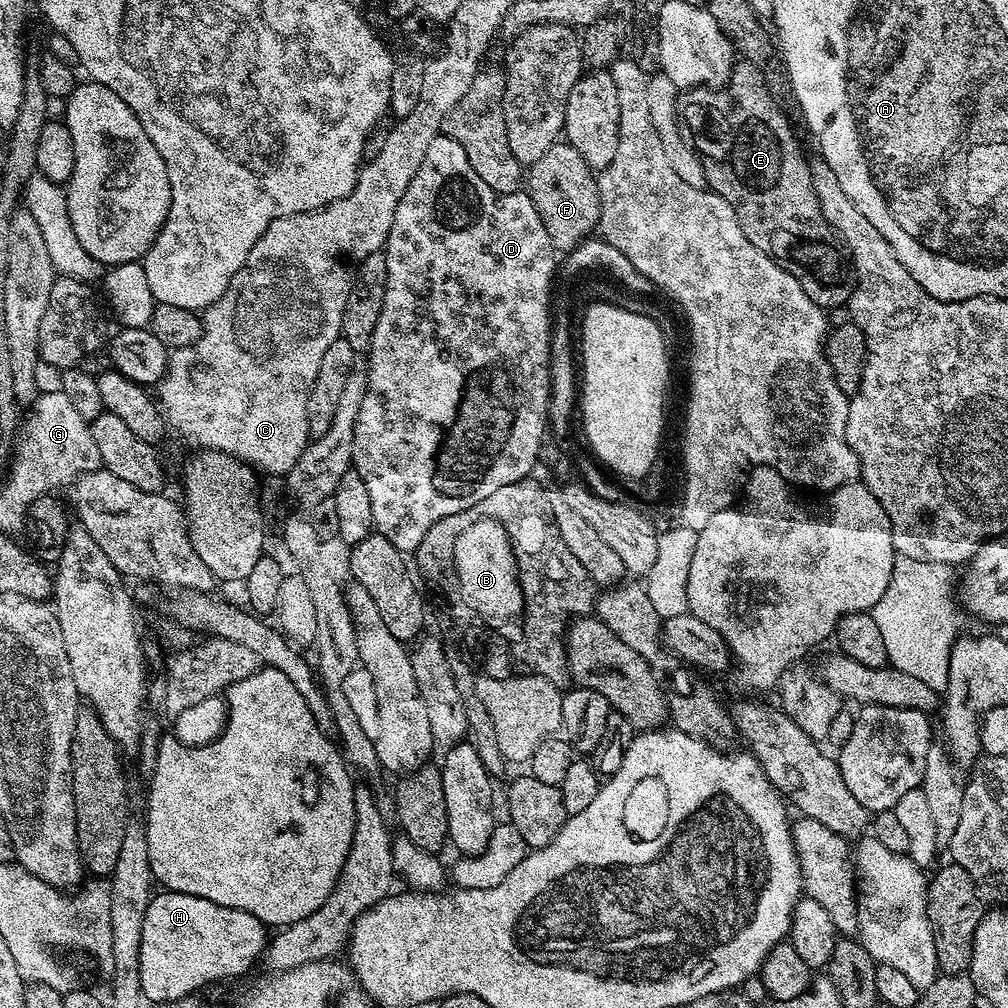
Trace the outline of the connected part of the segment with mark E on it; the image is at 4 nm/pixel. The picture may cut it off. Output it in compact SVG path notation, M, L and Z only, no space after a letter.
M741 59L724 87L687 89L679 97L678 115L704 161L707 187L730 202L746 238L794 274L817 306L843 309L854 287L849 257L822 214L810 178L809 157L804 157L760 72L757 65Z

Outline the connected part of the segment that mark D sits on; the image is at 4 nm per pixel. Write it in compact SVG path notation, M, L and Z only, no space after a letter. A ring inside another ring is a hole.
M441 134L441 135L438 135L438 136L436 136L436 137L435 137L435 138L434 138L434 142L430 142L430 146L429 146L429 148L427 148L427 150L426 150L426 158L422 158L422 166L418 166L418 174L414 174L414 178L413 178L413 179L412 179L412 181L410 181L410 186L406 186L406 194L402 194L402 202L398 202L398 210L394 210L394 223L393 223L393 224L392 224L392 225L391 225L391 226L390 226L390 234L389 234L389 235L388 235L388 237L387 237L387 238L386 238L386 242L385 242L385 243L384 243L384 247L383 247L383 249L382 249L382 251L383 251L383 253L384 253L384 257L385 257L385 258L386 258L386 294L385 294L385 295L384 295L384 297L383 297L383 298L382 298L382 314L378 314L378 326L374 326L374 334L373 334L373 335L372 335L372 341L371 341L371 342L370 342L370 346L369 346L369 347L368 347L368 348L367 348L367 350L366 350L366 357L367 357L367 356L368 356L368 364L367 364L367 363L366 363L366 371L367 371L367 374L368 374L368 389L367 389L367 390L366 390L366 392L365 392L365 394L364 394L364 397L363 397L363 398L362 398L362 404L361 404L361 405L360 405L360 406L358 406L358 420L357 420L357 421L356 421L356 422L354 422L354 450L353 450L353 451L352 451L352 468L353 468L353 469L354 469L354 471L356 471L356 473L358 473L358 474L359 474L359 476L360 476L360 477L361 477L361 478L362 478L362 482L366 482L366 491L368 491L368 492L369 492L369 493L370 493L370 507L371 507L371 510L372 510L372 513L374 513L374 529L375 529L375 531L376 531L376 532L377 532L377 533L380 533L380 534L381 534L381 535L383 535L383 536L385 536L385 538L387 538L387 539L388 539L388 540L389 540L389 541L390 541L390 542L392 542L392 543L393 543L393 544L394 544L394 546L395 546L395 547L396 547L396 548L397 548L397 550L399 550L399 551L400 551L400 552L402 552L402 553L403 553L403 554L412 554L412 553L415 553L415 551L416 551L416 547L417 547L417 546L418 546L418 542L422 542L422 538L423 538L423 537L424 537L424 536L425 536L425 535L426 535L426 530L430 530L430 526L434 526L434 522L438 522L438 518L450 518L450 514L458 514L458 513L459 513L459 512L472 512L472 511L473 511L473 509L475 509L475 506L476 506L476 504L477 504L477 503L478 503L478 502L482 502L482 500L483 500L483 499L484 499L484 498L487 498L487 497L489 497L489 495L490 495L490 494L491 494L491 493L493 493L493 492L494 492L494 490L498 490L498 489L499 489L499 488L500 488L500 487L502 487L502 486L505 486L505 485L509 485L509 484L510 484L510 482L518 482L518 481L519 481L519 480L523 480L523 479L525 479L525 478L528 478L528 477L531 477L531 476L532 476L532 475L533 475L533 472L532 472L532 467L534 467L534 468L536 468L536 467L537 467L537 464L538 464L538 463L537 463L537 460L538 460L538 458L539 458L539 446L540 446L540 444L541 444L541 443L543 443L543 442L544 442L544 441L545 441L545 440L546 440L546 429L547 429L547 428L548 428L548 427L549 427L549 421L548 421L548 398L549 398L549 392L550 392L550 390L551 390L551 375L550 375L550 374L549 374L549 372L548 372L548 359L549 359L549 356L550 356L550 354L551 354L551 340L552 340L552 332L553 332L553 321L552 321L552 320L551 320L551 319L550 319L550 305L551 305L551 304L552 304L552 303L553 303L553 300L554 300L554 293L553 293L553 294L552 294L552 275L554 275L554 274L555 274L555 272L556 272L556 256L557 256L557 257L558 257L558 252L557 252L557 249L555 249L555 248L553 248L553 246L552 246L552 243L551 243L551 242L550 242L550 234L546 234L546 226L542 226L542 218L541 218L541 217L540 217L540 215L539 215L539 214L538 214L538 210L537 210L537 209L536 209L536 207L535 207L535 206L534 206L534 202L533 202L533 201L532 201L532 197L531 197L531 195L529 195L529 193L528 193L528 192L527 192L527 191L524 191L524 190L521 190L521 191L518 191L518 192L495 192L495 191L494 191L494 190L490 190L490 186L486 186L486 182L482 182L482 178L478 178L478 174L474 174L474 166L470 166L470 162L469 162L469 161L468 161L468 159L467 159L467 158L466 158L466 150L462 150L462 146L458 146L458 142L454 142L454 138L450 138L450 137L449 137L449 136L446 136L446 135L443 135L443 134ZM468 342L480 342L480 344L484 344L484 346L478 346L478 348L484 348L484 350L480 350L480 352L478 352L478 350L472 350L472 354L470 354L470 356L472 356L472 360L470 360L470 358L466 358L466 350L464 350L464 352L462 352L462 348L466 348L466 346L464 346L464 344L468 344ZM478 356L480 356L480 360L482 360L482 358L484 358L484 414L480 414L480 416L484 416L484 418L472 418L472 416L470 416L470 412L468 412L468 408L466 408L466 410L464 410L464 408L462 408L462 414L456 414L456 416L458 416L458 418L454 418L454 406L456 406L456 402L458 402L458 390L460 390L460 384L462 384L462 374L466 374L466 372L464 372L464 368L466 368L466 366L472 366L472 362L474 362L474 364L478 364Z

